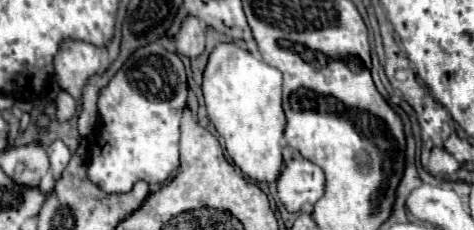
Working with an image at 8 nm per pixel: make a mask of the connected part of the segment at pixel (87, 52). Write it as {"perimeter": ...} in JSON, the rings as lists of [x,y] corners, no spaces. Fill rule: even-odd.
{"perimeter":[[[67,41],[55,57],[55,81],[73,99],[81,99],[85,83],[99,73],[101,49],[83,41]]]}

